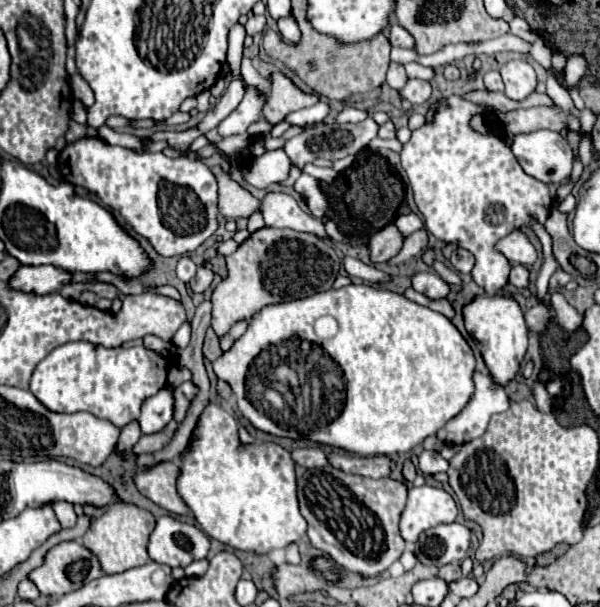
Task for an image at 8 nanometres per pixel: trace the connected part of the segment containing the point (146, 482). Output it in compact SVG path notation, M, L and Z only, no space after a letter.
M161 462L151 470L139 470L135 484L143 496L153 500L163 510L179 516L189 516L189 506L177 492L179 474L181 472L175 462Z

